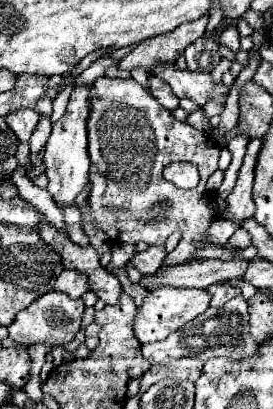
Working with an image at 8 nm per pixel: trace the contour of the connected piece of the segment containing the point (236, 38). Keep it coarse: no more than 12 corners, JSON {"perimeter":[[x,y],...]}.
{"perimeter":[[234,25],[220,31],[218,43],[232,53],[240,49],[240,35]]}

